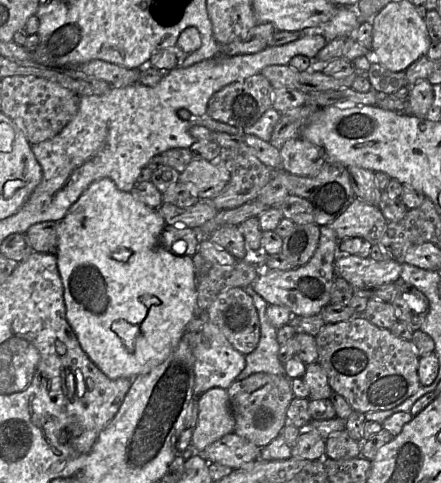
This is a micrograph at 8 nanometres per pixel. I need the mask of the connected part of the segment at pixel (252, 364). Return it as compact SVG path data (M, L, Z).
M252 286L243 288L254 302L259 314L261 336L256 349L245 355L246 365L237 376L237 380L243 380L255 373L268 373L285 375L284 364L279 360L280 344L277 340L277 330L268 320L266 308L268 303L258 295Z

